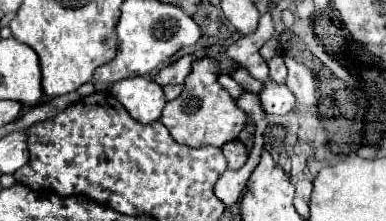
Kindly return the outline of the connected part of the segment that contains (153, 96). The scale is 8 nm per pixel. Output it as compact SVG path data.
M132 77L112 85L112 95L128 109L128 113L138 123L152 123L160 117L166 99L162 87L154 81L146 81L148 77Z

